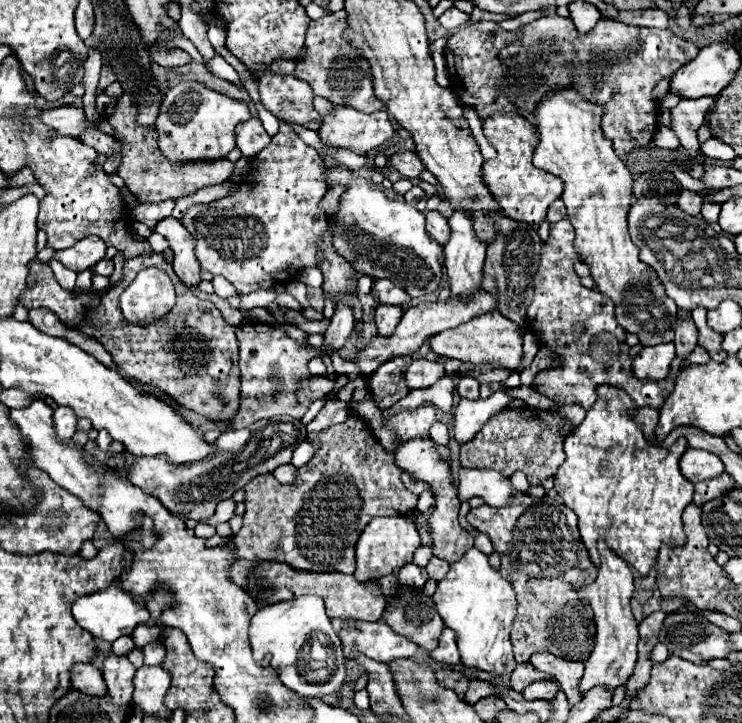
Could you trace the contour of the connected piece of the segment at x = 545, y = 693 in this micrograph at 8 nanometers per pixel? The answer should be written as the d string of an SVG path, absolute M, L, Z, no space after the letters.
M534 681L522 691L522 695L524 699L552 699L556 691L558 691L558 685L552 681Z

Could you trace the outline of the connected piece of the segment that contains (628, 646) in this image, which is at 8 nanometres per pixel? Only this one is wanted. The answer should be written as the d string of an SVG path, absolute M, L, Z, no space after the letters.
M604 537L598 543L600 551L600 565L598 565L598 577L578 589L578 597L586 599L594 611L594 623L596 623L596 639L594 639L594 649L584 661L584 675L580 679L580 691L586 693L594 685L606 685L608 689L616 689L624 685L636 665L636 645L638 645L638 623L630 611L630 599L634 591L634 581L632 581L632 571L624 559L618 555L612 555Z

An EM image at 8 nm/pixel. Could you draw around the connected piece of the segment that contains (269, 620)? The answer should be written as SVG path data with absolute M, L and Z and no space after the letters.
M304 595L262 607L252 617L248 633L256 661L260 663L264 653L270 653L270 667L278 671L278 677L286 687L302 695L324 697L338 693L346 683L346 657L342 653L340 637L332 629L320 597Z

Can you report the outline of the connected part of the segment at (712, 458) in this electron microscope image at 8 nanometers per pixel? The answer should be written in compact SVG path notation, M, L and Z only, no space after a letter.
M688 447L686 453L680 459L680 471L688 481L698 483L698 481L722 475L724 465L722 465L720 457L716 457L714 453L708 453L704 449Z

